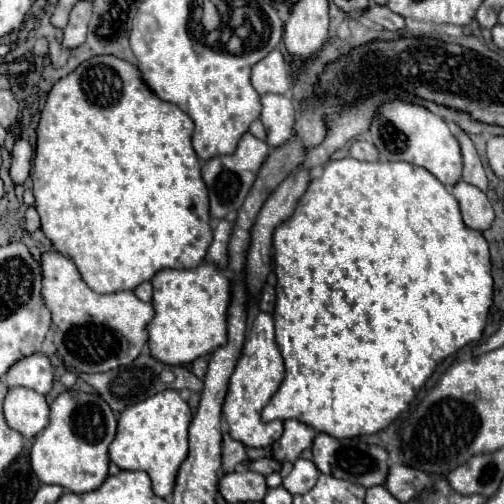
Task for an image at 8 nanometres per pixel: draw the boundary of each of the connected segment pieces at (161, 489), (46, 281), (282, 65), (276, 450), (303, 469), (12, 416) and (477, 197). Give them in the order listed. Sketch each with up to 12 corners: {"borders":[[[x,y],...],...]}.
{"borders":[[[163,390],[119,416],[109,458],[167,498],[191,410]],[[59,252],[41,296],[65,366],[109,372],[147,342],[153,306],[93,292]],[[279,50],[251,70],[253,88],[285,94],[291,88],[289,64]],[[285,420],[283,436],[271,446],[279,462],[295,462],[311,448],[317,432]],[[299,458],[283,488],[293,496],[315,486],[319,470],[311,460]],[[9,388],[7,424],[35,438],[49,422],[45,396]],[[459,180],[451,192],[463,224],[485,232],[493,206],[479,188]]]}

